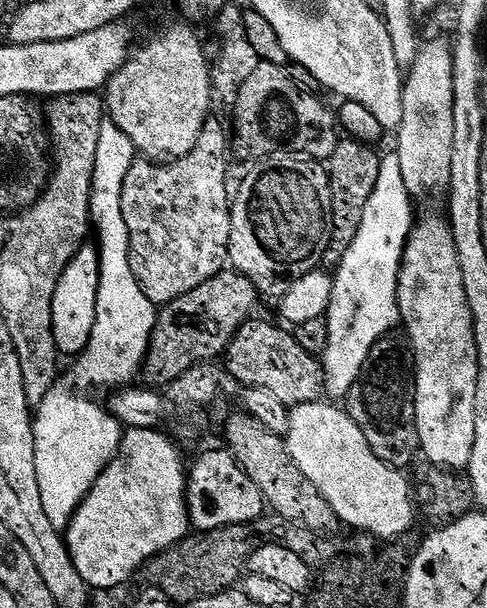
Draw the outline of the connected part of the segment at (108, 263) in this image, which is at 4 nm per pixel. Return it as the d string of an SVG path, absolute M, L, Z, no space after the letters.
M104 120L98 131L98 155L96 170L92 180L92 212L90 214L94 233L100 236L98 248L100 251L100 282L98 283L98 307L94 319L94 331L90 335L90 343L71 362L72 370L61 376L53 385L46 399L35 406L34 420L34 463L38 467L38 491L42 491L42 508L50 523L61 531L67 530L76 509L84 502L84 497L94 487L98 475L116 458L120 450L122 426L115 420L107 408L95 405L90 398L84 397L91 389L108 389L115 391L121 387L133 384L136 376L140 377L148 347L151 343L151 333L154 331L157 306L142 291L138 279L134 279L134 271L130 271L130 231L126 231L126 219L122 219L122 183L126 183L126 175L130 167L138 159L134 143L126 139L126 131L122 131L112 121Z

